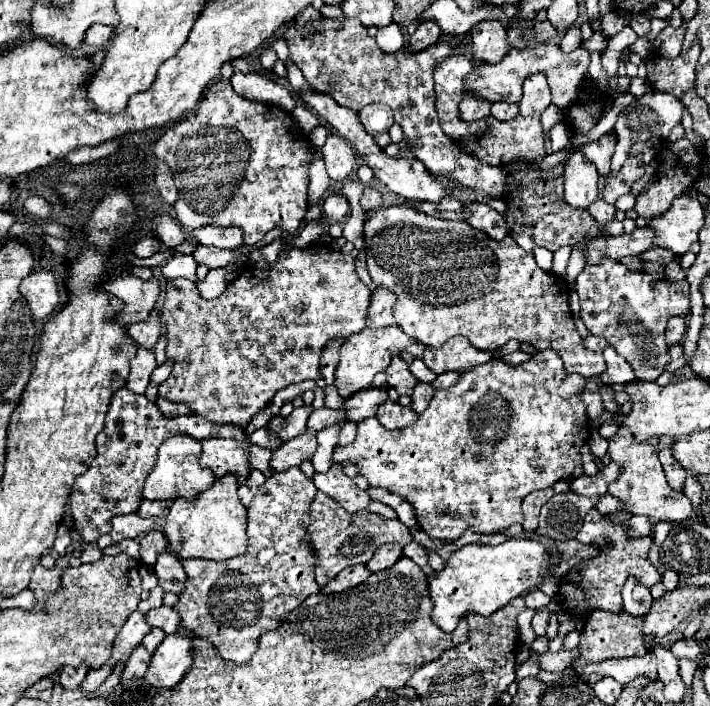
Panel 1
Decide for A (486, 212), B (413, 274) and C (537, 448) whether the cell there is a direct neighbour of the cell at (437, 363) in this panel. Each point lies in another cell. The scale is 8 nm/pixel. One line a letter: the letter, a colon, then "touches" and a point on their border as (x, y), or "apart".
A: apart
B: touches (463, 336)
C: touches (477, 365)

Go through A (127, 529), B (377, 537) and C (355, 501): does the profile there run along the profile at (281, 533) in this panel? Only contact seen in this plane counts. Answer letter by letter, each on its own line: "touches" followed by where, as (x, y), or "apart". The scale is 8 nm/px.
A: apart
B: touches (311, 541)
C: touches (314, 484)

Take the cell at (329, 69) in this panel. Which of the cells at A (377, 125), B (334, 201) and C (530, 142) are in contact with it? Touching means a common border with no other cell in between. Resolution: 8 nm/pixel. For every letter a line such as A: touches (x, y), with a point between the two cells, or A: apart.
A: touches (384, 105)
B: apart
C: touches (447, 135)

